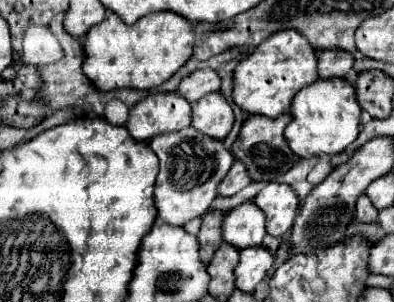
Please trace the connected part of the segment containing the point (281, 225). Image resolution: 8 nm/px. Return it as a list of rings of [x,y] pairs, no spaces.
[[[271,182],[255,196],[255,204],[267,216],[267,234],[283,236],[293,226],[299,210],[299,196],[291,186]]]

